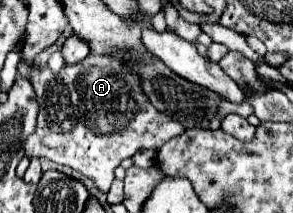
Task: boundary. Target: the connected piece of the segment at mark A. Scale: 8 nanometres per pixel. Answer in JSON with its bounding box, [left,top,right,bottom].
[24,55,184,191]

